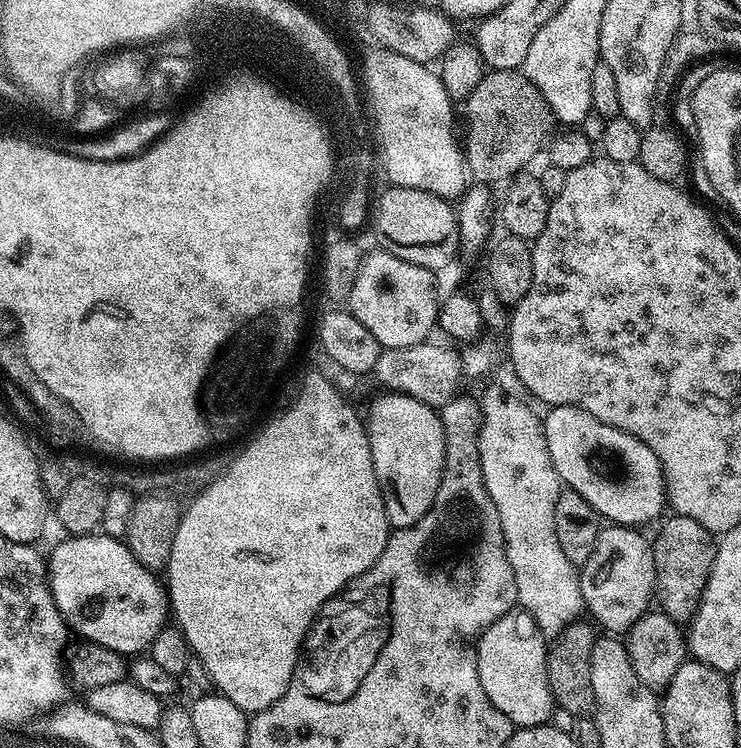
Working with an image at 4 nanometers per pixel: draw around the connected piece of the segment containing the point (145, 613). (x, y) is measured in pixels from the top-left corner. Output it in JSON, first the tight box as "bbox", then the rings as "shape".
{"bbox":[46,534,170,658],"shape":[[[103,534],[68,536],[57,546],[46,560],[48,569],[48,588],[52,591],[54,602],[73,633],[81,632],[83,639],[90,644],[106,646],[130,658],[135,654],[151,649],[154,638],[170,620],[170,601],[166,588],[158,581],[157,573],[142,567],[134,558],[123,539]]]}

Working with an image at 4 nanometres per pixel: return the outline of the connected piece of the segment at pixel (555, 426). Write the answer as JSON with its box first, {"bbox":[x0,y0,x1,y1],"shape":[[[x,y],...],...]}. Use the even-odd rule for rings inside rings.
{"bbox":[542,404,666,526],"shape":[[[557,404],[545,412],[548,413],[543,413],[542,423],[554,470],[560,475],[561,481],[569,489],[580,494],[600,518],[625,526],[644,526],[640,524],[661,519],[660,511],[666,508],[664,467],[654,454],[654,450],[646,446],[646,442],[594,418],[594,414],[582,410],[577,404]]]}

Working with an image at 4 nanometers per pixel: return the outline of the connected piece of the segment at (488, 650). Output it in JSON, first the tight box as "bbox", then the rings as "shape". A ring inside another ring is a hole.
{"bbox":[476,610,554,728],"shape":[[[513,610],[498,618],[498,622],[480,635],[476,644],[482,690],[486,690],[486,698],[490,698],[516,728],[547,724],[553,719],[554,701],[546,674],[548,649],[545,637],[536,629],[534,618],[523,610]]]}

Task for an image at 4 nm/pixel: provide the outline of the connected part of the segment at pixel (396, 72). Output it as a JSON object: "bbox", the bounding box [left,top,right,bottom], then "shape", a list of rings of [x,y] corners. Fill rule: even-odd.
{"bbox":[368,46,470,202],"shape":[[[380,46],[377,47],[370,54],[368,59],[368,89],[370,89],[370,96],[373,98],[373,104],[376,105],[376,113],[379,116],[381,125],[381,135],[384,135],[385,152],[388,152],[388,167],[389,172],[395,177],[396,181],[400,181],[401,184],[416,185],[416,187],[429,188],[432,194],[440,196],[442,199],[449,202],[455,201],[465,193],[470,184],[470,177],[466,167],[466,161],[461,145],[458,143],[458,132],[456,136],[456,124],[452,121],[452,107],[454,107],[454,101],[448,96],[446,86],[443,85],[442,80],[433,80],[435,71],[428,64],[419,64],[414,62],[410,58],[406,58],[402,54],[397,52],[390,52],[387,48]]]}

